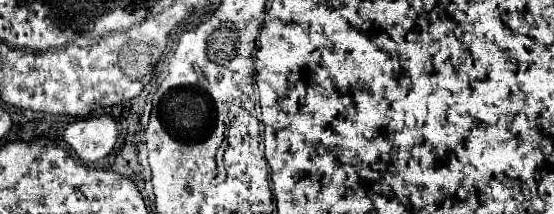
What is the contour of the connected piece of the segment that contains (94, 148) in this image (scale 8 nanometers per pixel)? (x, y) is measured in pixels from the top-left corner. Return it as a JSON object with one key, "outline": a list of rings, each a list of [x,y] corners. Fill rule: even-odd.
{"outline":[[[109,115],[75,121],[65,129],[63,139],[81,161],[95,163],[113,149],[117,141],[117,123]]]}

